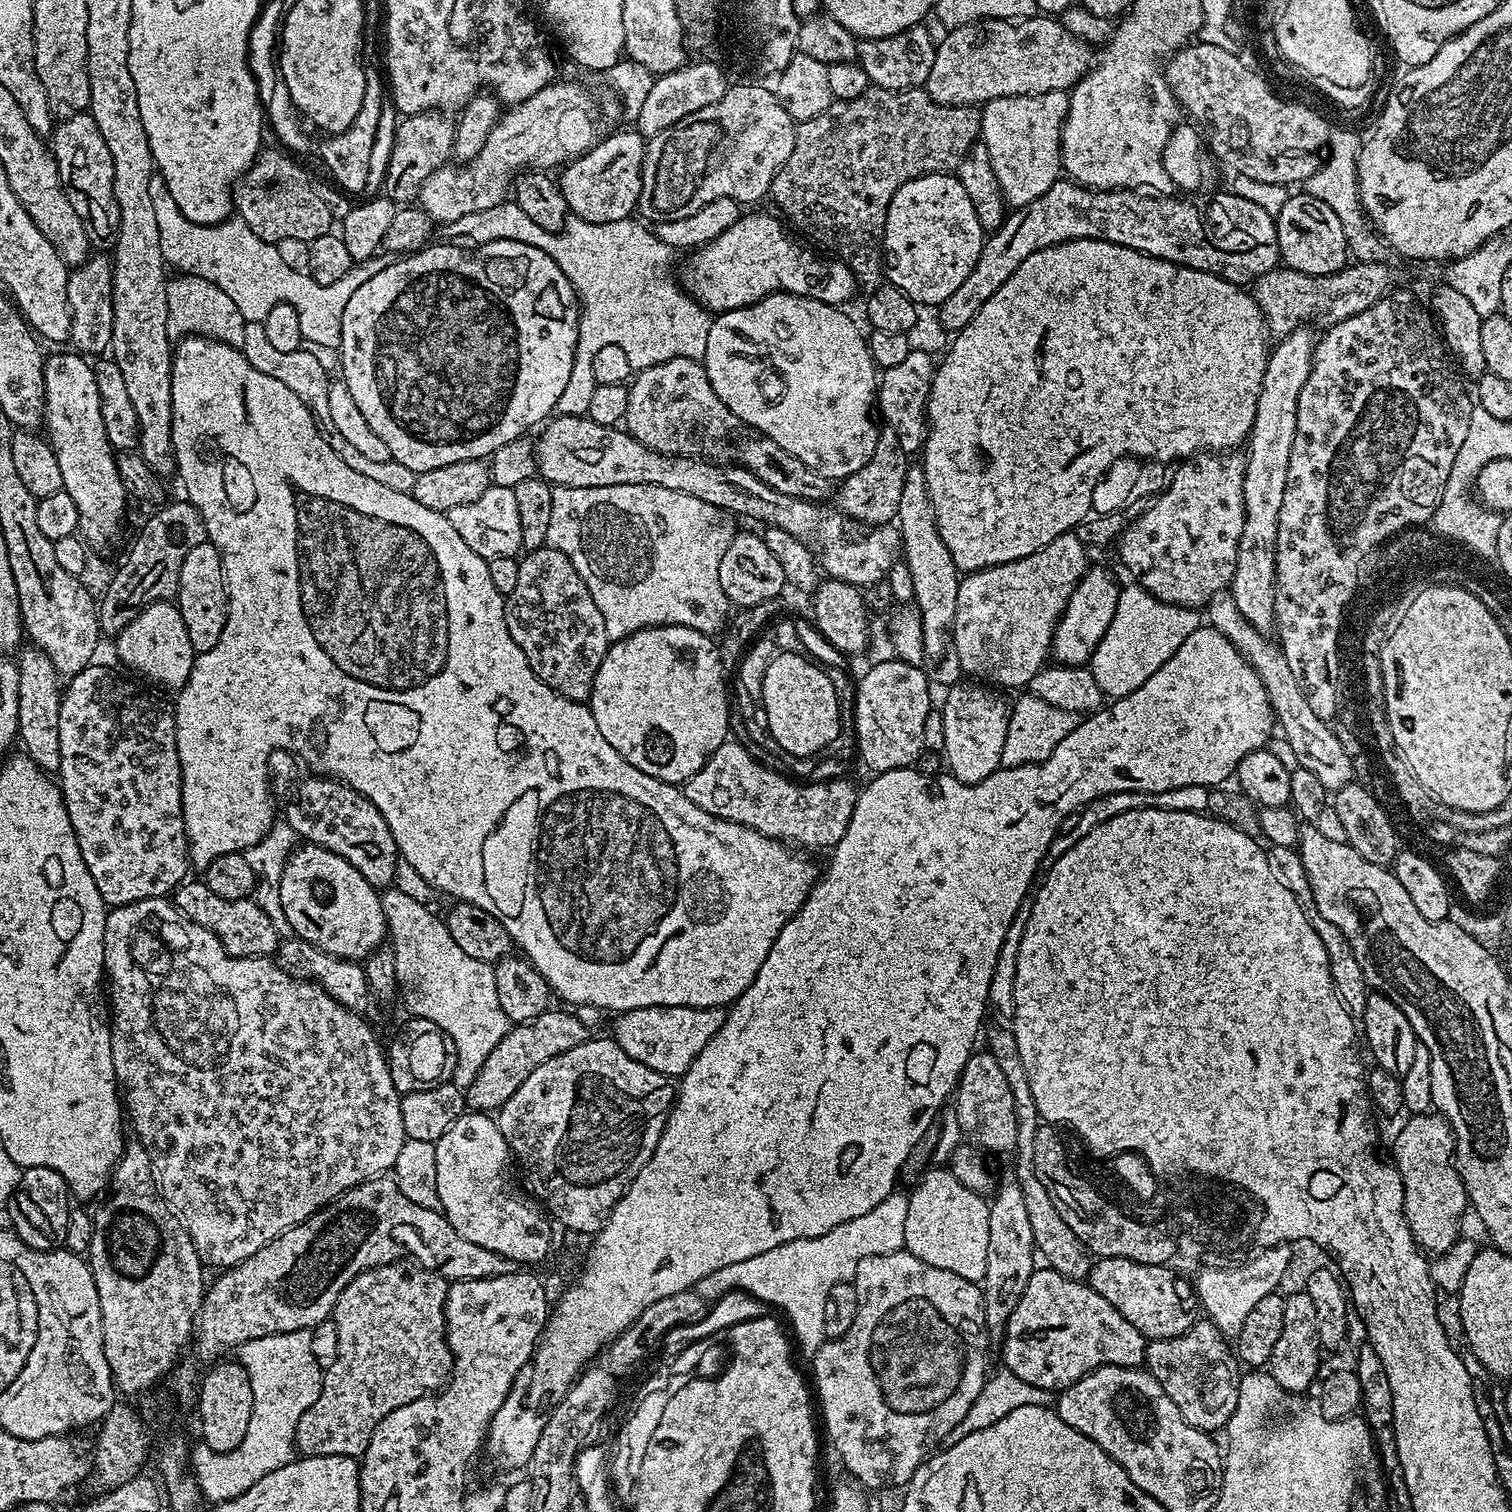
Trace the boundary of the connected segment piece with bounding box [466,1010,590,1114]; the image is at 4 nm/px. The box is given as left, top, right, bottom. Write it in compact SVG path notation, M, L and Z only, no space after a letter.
M575 1011L543 1012L525 1024L509 1027L507 1034L494 1046L490 1058L482 1062L482 1070L478 1070L478 1078L470 1082L466 1090L466 1104L469 1109L478 1112L495 1113L542 1066L542 1062L550 1062L550 1058L558 1058L558 1054L566 1054L566 1050L574 1050L574 1046L582 1046L590 1039L590 1029L578 1022Z

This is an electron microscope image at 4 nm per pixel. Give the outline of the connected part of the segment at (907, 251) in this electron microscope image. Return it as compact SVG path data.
M935 172L906 182L894 194L886 214L882 259L887 283L909 296L917 306L938 306L974 270L986 239L959 175Z

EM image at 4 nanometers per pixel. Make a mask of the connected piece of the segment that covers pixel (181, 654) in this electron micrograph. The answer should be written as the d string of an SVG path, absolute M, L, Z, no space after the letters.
M172 602L152 604L142 610L142 614L138 614L138 618L134 618L134 622L115 637L114 644L121 662L133 668L137 677L145 676L171 690L180 689L186 678L190 678L190 670L198 655L190 646L190 634L186 634L186 622L182 622L180 609Z

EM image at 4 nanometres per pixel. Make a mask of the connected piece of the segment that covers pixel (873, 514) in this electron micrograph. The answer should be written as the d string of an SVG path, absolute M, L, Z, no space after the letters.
M883 423L876 436L874 454L869 464L861 466L857 472L849 472L843 477L844 485L834 492L834 504L839 511L852 520L858 520L865 526L892 524L898 514L898 502L902 499L902 486L910 467L910 453L902 450L898 443L898 434Z

